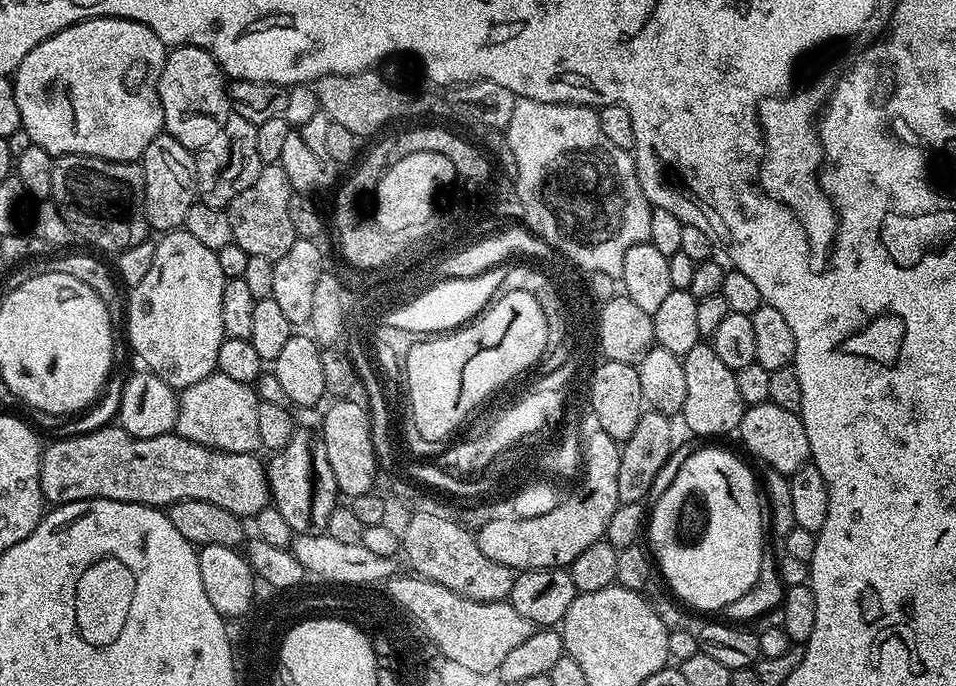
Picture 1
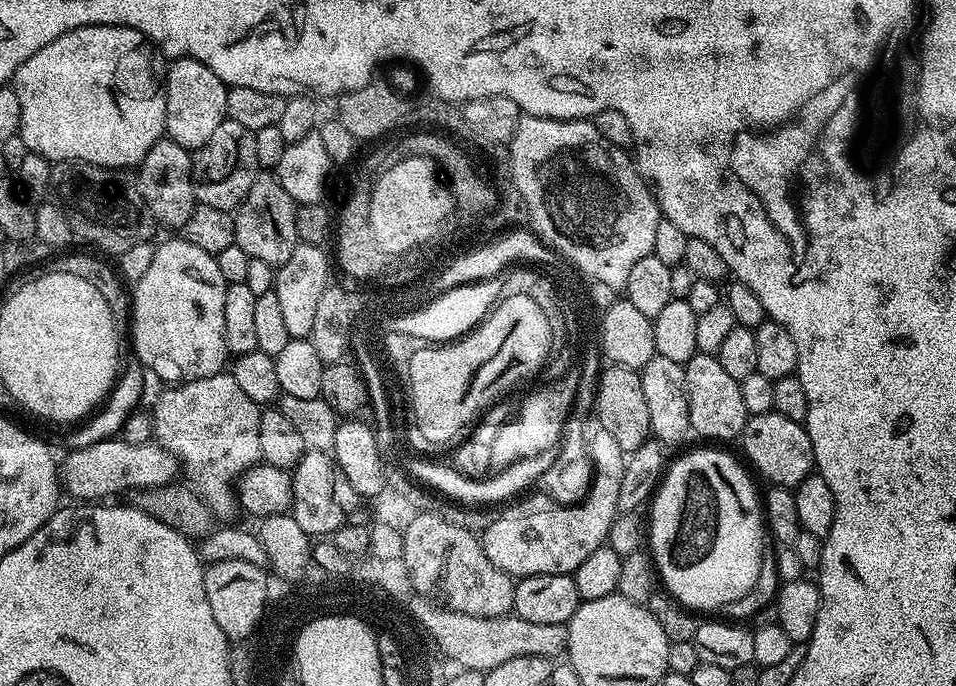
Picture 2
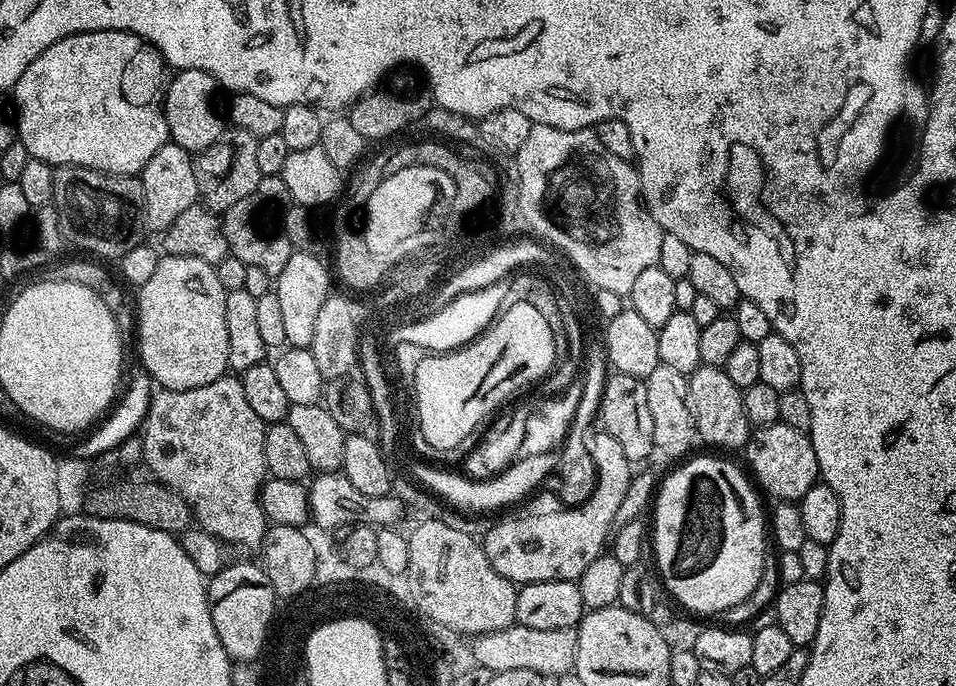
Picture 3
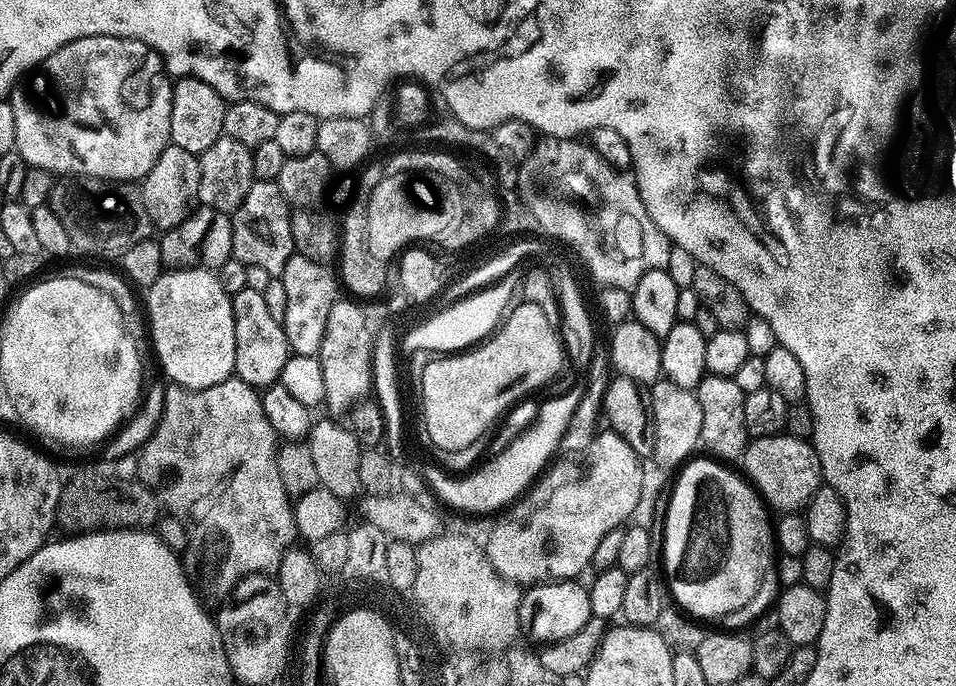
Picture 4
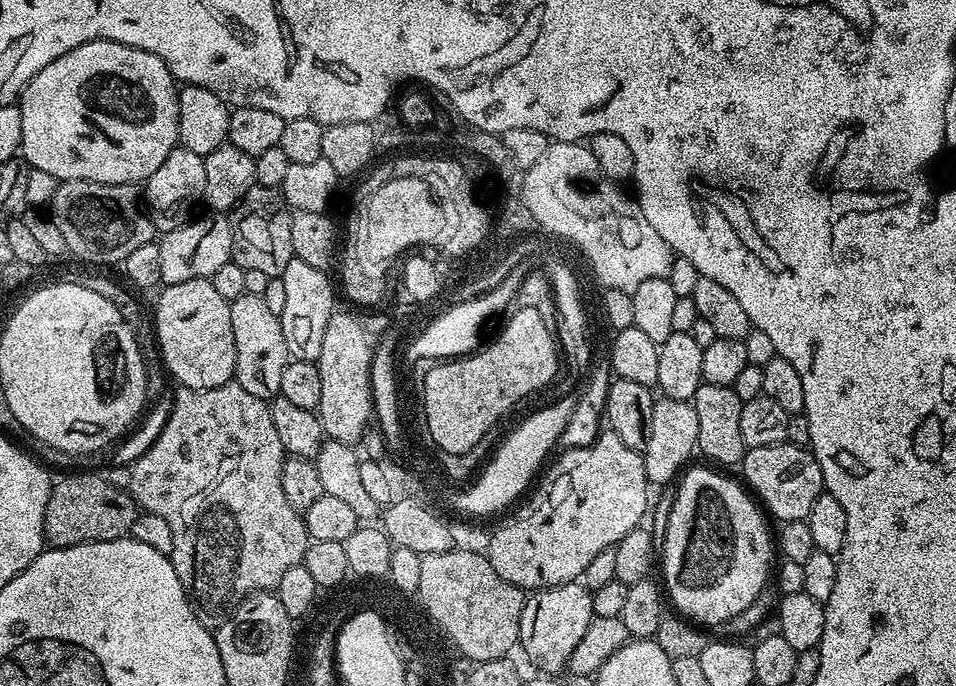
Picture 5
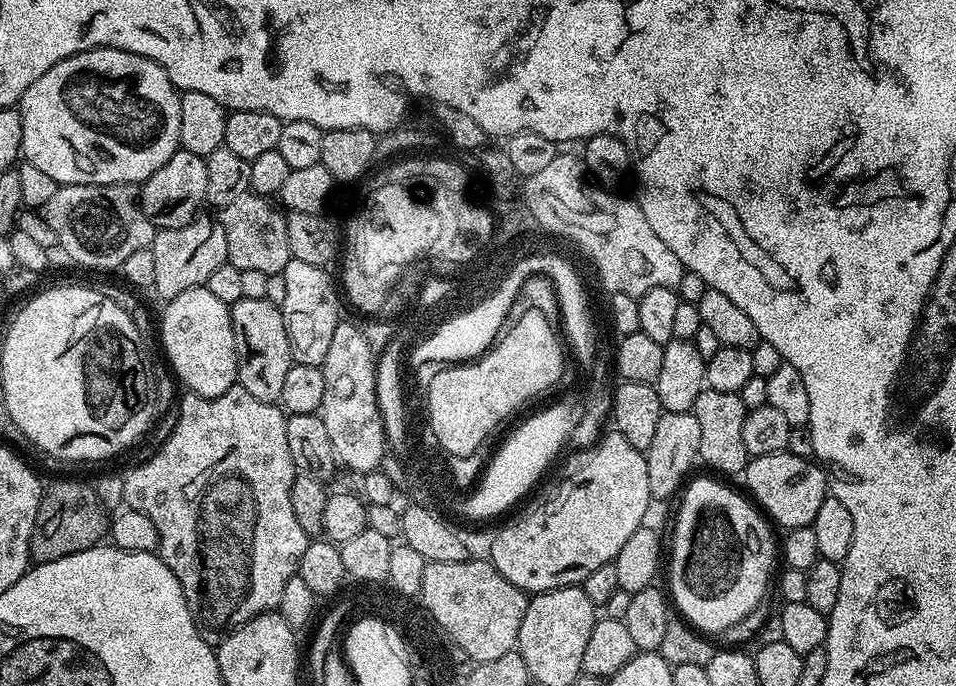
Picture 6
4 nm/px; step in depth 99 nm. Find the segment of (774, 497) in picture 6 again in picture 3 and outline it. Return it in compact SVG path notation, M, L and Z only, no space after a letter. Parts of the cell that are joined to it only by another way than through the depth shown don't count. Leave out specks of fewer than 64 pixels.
M777 422L755 429L742 449L742 455L748 459L747 471L751 479L770 495L777 496L775 499L780 502L799 502L806 490L810 490L810 486L820 480L820 467L814 454L811 435L802 430L794 430L794 426Z

